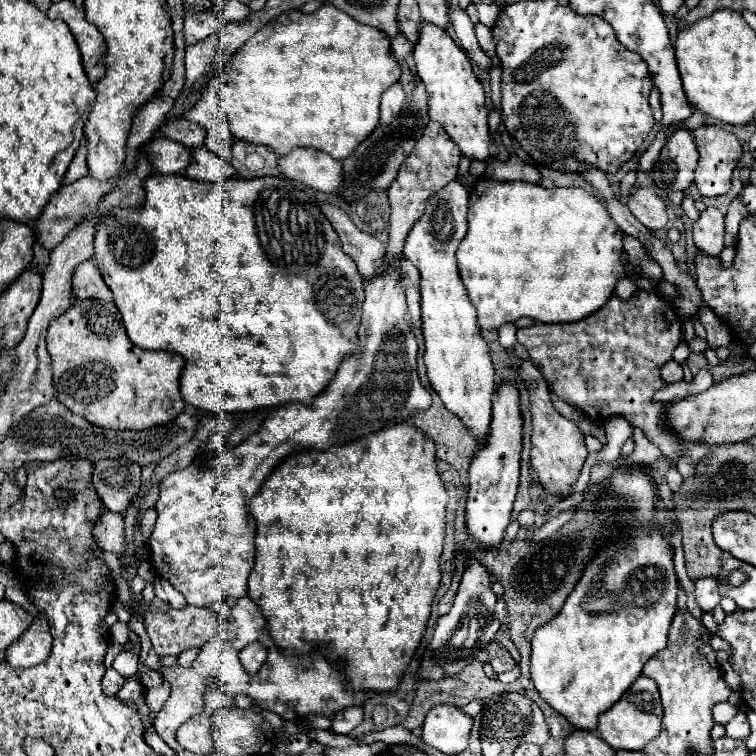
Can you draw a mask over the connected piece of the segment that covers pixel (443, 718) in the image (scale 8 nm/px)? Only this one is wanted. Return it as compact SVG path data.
M440 705L430 709L422 725L422 741L442 753L458 755L468 747L472 719L460 707Z

